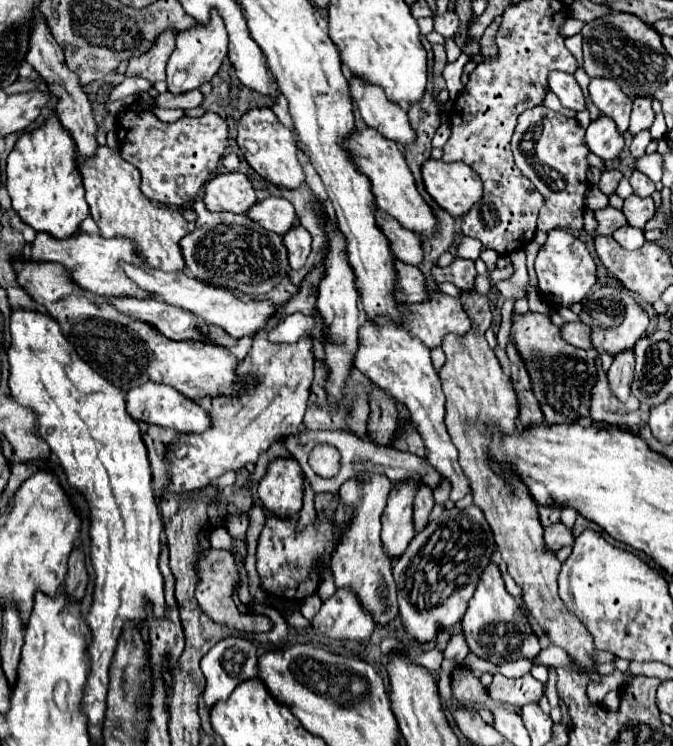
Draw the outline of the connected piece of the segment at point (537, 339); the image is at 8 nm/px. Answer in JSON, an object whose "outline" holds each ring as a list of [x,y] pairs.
{"outline":[[[533,312],[513,316],[511,340],[525,358],[533,382],[533,392],[541,404],[547,424],[575,424],[579,418],[589,416],[591,390],[597,382],[597,364],[593,352],[571,346],[561,336],[559,326],[555,326],[547,316]]]}

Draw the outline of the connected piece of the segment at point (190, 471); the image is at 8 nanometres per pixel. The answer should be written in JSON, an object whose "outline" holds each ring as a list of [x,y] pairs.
{"outline":[[[255,336],[253,346],[245,360],[241,362],[241,374],[255,372],[257,382],[253,390],[245,390],[245,394],[237,394],[237,398],[221,396],[213,398],[213,426],[209,432],[203,434],[187,434],[185,444],[187,452],[185,456],[169,456],[169,478],[171,478],[171,490],[177,494],[187,494],[193,490],[201,490],[207,484],[211,484],[215,478],[219,478],[227,470],[239,470],[247,462],[257,462],[259,454],[265,452],[281,434],[297,434],[299,426],[303,422],[303,414],[307,410],[307,398],[313,382],[313,368],[315,368],[315,354],[313,354],[313,338],[303,336],[295,344],[275,344],[269,342],[265,336]]]}

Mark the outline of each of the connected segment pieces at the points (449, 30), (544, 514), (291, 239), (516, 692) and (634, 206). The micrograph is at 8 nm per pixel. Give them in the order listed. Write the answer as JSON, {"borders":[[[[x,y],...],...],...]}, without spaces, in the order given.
{"borders":[[[[457,8],[447,10],[445,14],[435,16],[433,20],[435,20],[435,30],[437,30],[439,34],[443,34],[445,38],[447,38],[447,36],[453,36],[453,34],[459,30],[459,14],[457,14]]],[[[539,506],[539,518],[541,518],[541,524],[543,526],[549,526],[553,522],[559,520],[559,508],[557,506]]],[[[299,224],[289,234],[283,236],[283,242],[289,252],[289,264],[293,270],[301,270],[311,254],[311,234]]],[[[493,674],[493,682],[489,686],[489,696],[493,700],[511,704],[515,708],[523,708],[525,704],[537,704],[543,694],[545,686],[531,674],[523,674],[515,680],[505,678],[503,674]]],[[[631,194],[629,198],[625,198],[623,214],[627,216],[629,226],[643,228],[645,222],[647,222],[649,218],[653,218],[653,214],[655,214],[655,202],[653,202],[651,196],[641,198],[641,196],[637,196],[637,194]]]]}

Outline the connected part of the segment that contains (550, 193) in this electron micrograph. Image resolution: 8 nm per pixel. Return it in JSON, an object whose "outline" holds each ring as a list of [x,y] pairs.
{"outline":[[[545,106],[525,110],[525,114],[519,116],[519,122],[511,140],[511,150],[515,156],[517,168],[545,196],[545,210],[541,210],[539,214],[537,230],[543,230],[543,232],[553,228],[583,230],[585,194],[589,190],[587,156],[591,154],[591,150],[585,146],[583,136],[585,136],[585,128],[577,122],[577,118],[569,118]]]}

